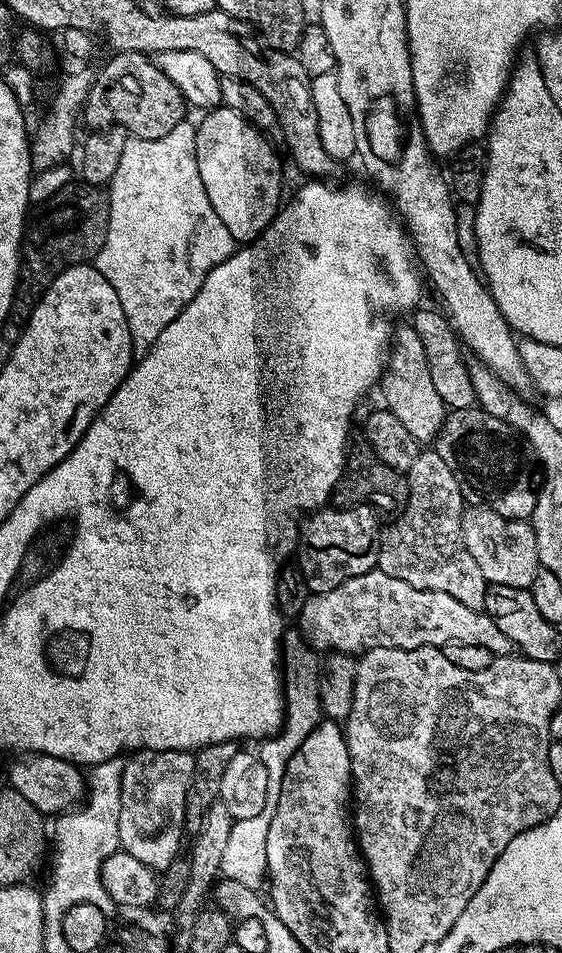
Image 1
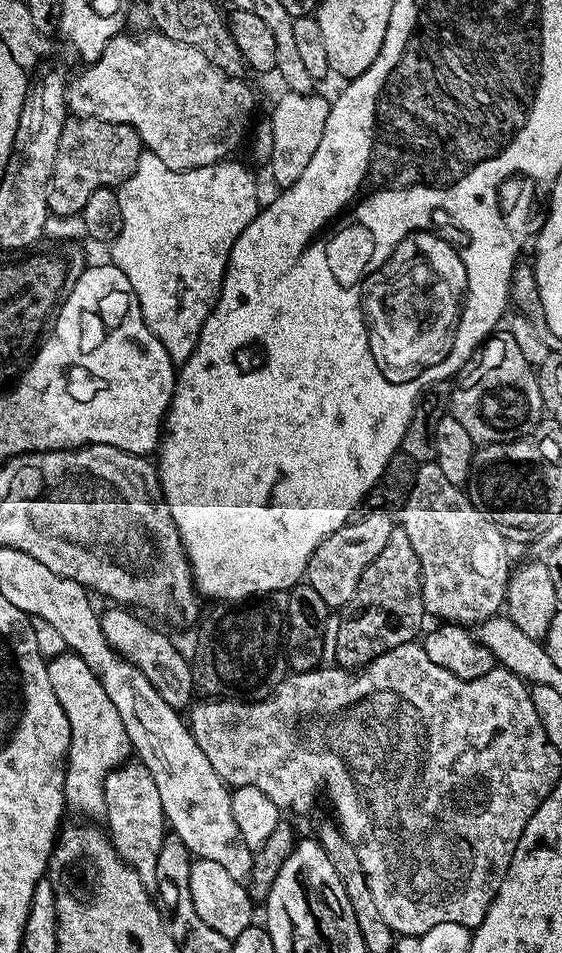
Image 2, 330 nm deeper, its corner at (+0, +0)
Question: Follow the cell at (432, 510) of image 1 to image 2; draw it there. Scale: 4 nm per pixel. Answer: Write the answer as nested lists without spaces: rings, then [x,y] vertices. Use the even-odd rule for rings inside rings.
[[[424,462],[416,469],[416,485],[408,501],[402,506],[404,524],[402,531],[410,538],[414,554],[418,554],[420,563],[420,593],[425,613],[429,617],[437,616],[437,621],[451,622],[461,626],[474,626],[481,620],[488,620],[505,607],[508,594],[508,548],[509,541],[503,534],[474,506],[467,491],[460,484],[450,482],[442,474],[439,463]]]

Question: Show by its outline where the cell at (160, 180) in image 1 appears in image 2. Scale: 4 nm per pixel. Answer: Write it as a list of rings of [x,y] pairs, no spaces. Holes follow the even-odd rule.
[[[144,150],[140,153],[134,174],[118,188],[122,230],[110,245],[110,260],[122,270],[122,274],[126,274],[126,278],[130,278],[130,286],[134,286],[146,326],[150,326],[158,342],[166,346],[170,358],[177,365],[186,363],[196,349],[202,326],[220,297],[234,242],[262,207],[262,199],[256,193],[255,178],[242,165],[232,162],[225,158],[218,164],[189,172],[175,172],[162,162],[162,158]]]

